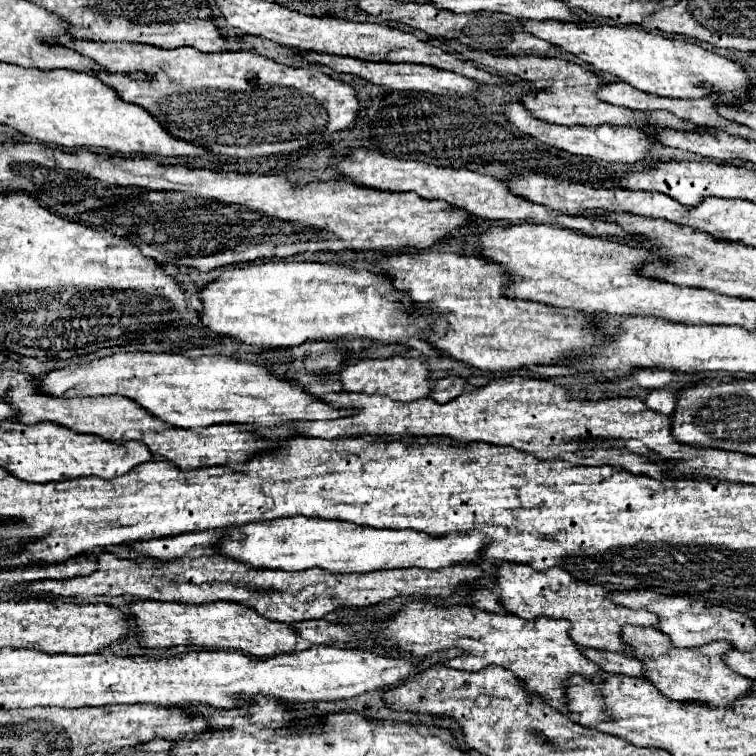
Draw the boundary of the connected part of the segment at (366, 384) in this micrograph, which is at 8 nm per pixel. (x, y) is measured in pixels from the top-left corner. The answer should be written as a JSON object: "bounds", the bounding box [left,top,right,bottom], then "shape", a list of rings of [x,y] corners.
{"bounds":[340,356,430,402],"shape":[[[392,356],[386,360],[360,360],[352,366],[348,366],[340,374],[340,382],[346,392],[382,394],[382,396],[390,396],[392,400],[398,400],[398,402],[410,402],[416,398],[426,398],[430,394],[428,366],[420,358]]]}

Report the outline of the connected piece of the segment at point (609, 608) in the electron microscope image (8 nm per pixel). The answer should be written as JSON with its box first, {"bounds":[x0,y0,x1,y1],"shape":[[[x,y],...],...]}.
{"bounds":[496,562,658,656],"shape":[[[502,562],[498,568],[496,584],[502,588],[500,602],[510,614],[516,614],[526,620],[536,620],[540,616],[546,618],[566,618],[572,622],[570,636],[578,640],[580,646],[604,650],[604,652],[616,652],[634,656],[634,650],[622,640],[622,628],[632,626],[658,626],[658,616],[648,610],[630,610],[624,606],[618,606],[610,600],[610,592],[604,590],[600,584],[588,584],[584,580],[576,580],[562,568],[548,568],[544,572],[538,572],[530,568],[528,564],[516,564],[516,562]]]}

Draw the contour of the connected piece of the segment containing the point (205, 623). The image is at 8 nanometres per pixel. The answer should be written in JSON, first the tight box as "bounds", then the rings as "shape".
{"bounds":[130,600,298,658],"shape":[[[136,600],[130,606],[132,616],[138,620],[140,644],[148,648],[168,646],[200,646],[206,650],[238,650],[254,658],[270,658],[276,654],[294,654],[298,632],[284,622],[274,622],[260,616],[254,608],[240,602],[208,602],[208,604],[182,604],[182,602],[156,602]]]}

